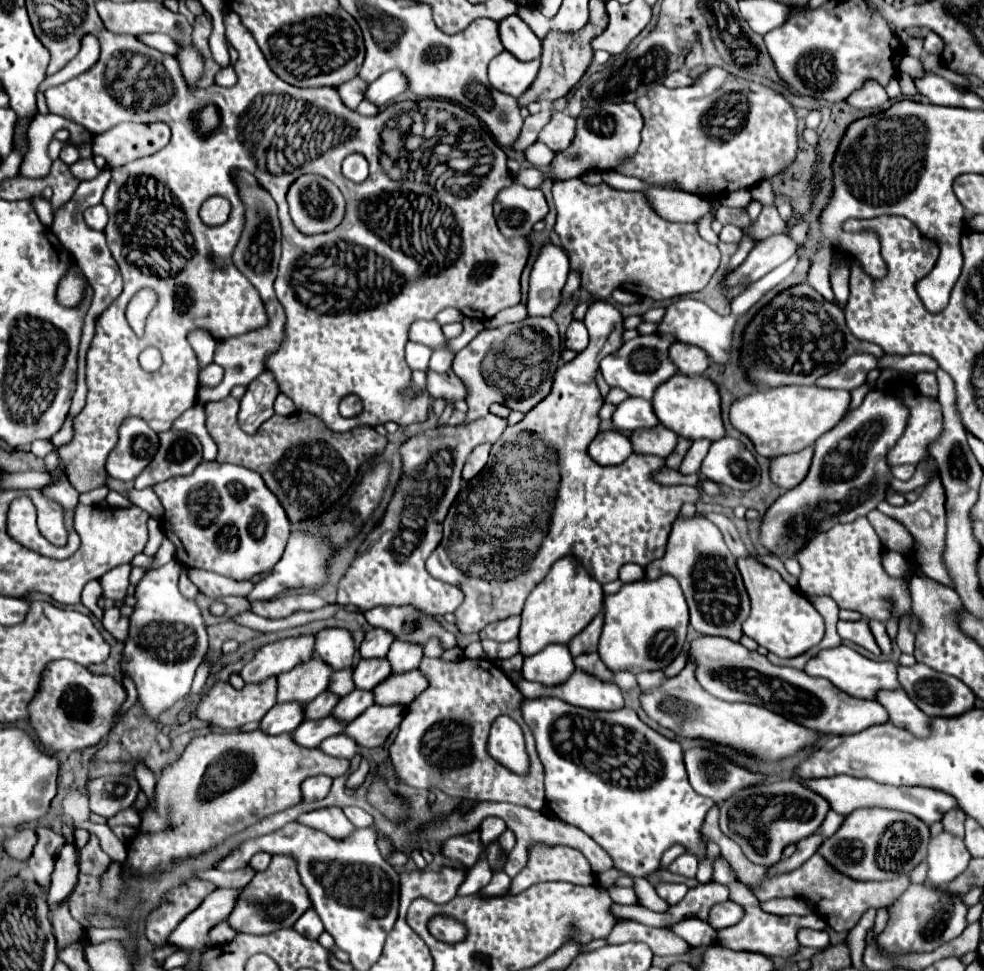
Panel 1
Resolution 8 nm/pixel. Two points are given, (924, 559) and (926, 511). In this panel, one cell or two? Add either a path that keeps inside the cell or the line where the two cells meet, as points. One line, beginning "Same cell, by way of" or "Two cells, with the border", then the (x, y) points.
Same cell, by way of (922, 535)

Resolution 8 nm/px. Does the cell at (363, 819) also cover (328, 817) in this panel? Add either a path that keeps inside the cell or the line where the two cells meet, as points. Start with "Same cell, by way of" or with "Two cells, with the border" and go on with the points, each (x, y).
Two cells, with the border (343, 808), (344, 815), (346, 815), (348, 821), (350, 821), (350, 823), (352, 823), (352, 825), (354, 825), (355, 828)

